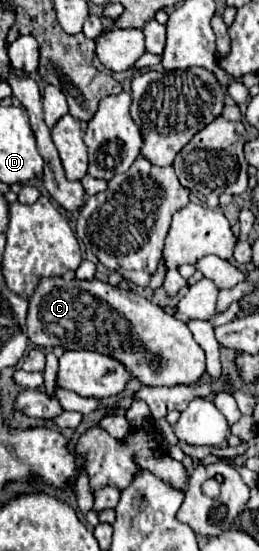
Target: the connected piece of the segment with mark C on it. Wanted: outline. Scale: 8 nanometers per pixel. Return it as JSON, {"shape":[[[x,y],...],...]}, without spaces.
{"shape":[[[50,277],[40,281],[30,299],[28,339],[38,347],[60,345],[64,349],[106,353],[148,387],[194,385],[206,373],[204,349],[194,341],[184,321],[164,313],[162,307],[134,291],[124,291],[96,279],[64,281],[62,277]]]}

